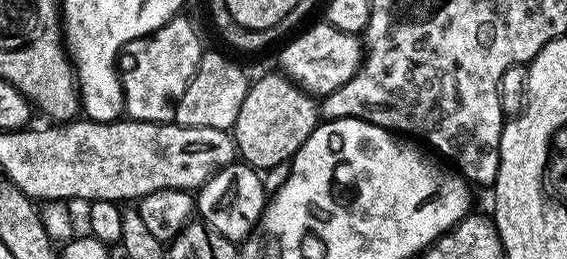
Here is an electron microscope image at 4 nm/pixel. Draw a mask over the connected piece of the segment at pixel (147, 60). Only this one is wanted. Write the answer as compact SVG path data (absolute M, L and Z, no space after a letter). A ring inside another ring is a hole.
M185 17L171 19L158 30L131 39L120 50L118 74L124 86L124 109L129 119L147 123L171 123L176 117L176 106L186 93L188 82L200 64L202 46L196 27Z

